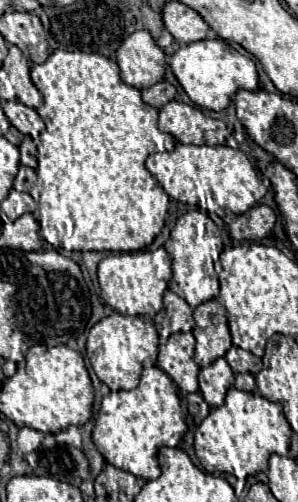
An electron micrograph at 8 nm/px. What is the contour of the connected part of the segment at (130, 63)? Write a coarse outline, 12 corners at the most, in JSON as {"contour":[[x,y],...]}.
{"contour":[[146,30],[116,50],[120,78],[138,90],[160,82],[164,52]]}

